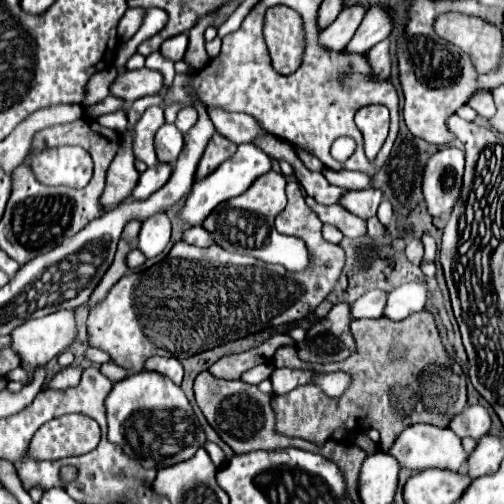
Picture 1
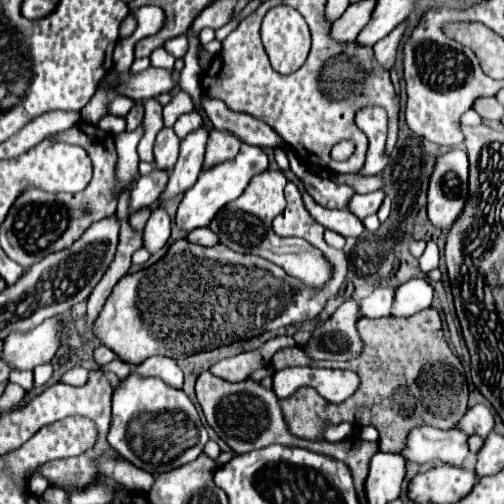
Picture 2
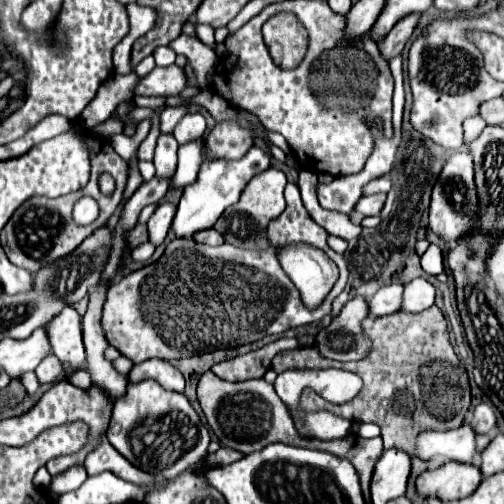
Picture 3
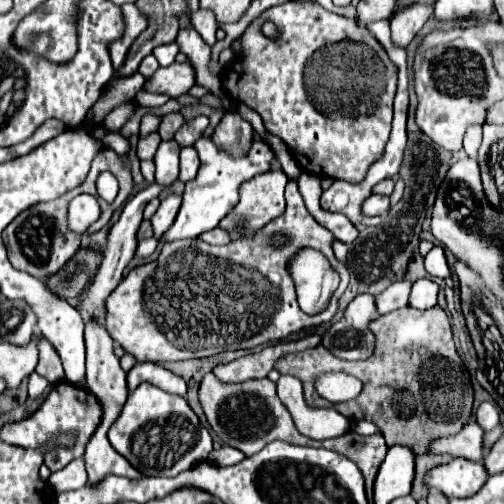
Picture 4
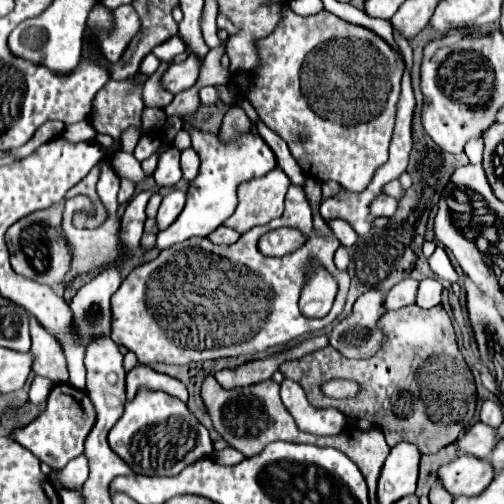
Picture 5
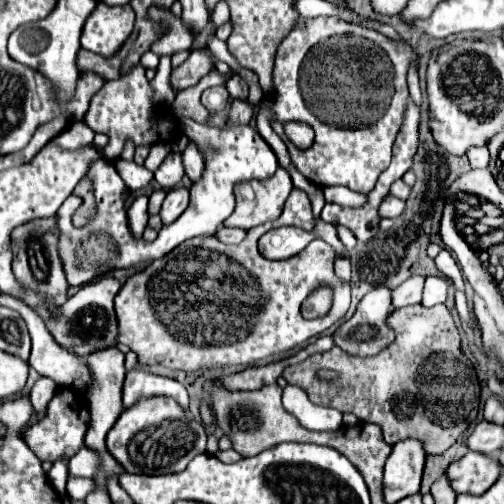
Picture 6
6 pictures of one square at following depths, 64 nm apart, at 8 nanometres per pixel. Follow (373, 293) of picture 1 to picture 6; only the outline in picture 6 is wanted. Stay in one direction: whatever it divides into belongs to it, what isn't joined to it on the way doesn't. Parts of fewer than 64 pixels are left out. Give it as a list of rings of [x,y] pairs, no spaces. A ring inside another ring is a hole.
[[[412,276],[404,284],[394,288],[392,290],[392,306],[402,308],[402,306],[418,304],[422,290],[424,290],[424,280],[426,280],[426,276]]]

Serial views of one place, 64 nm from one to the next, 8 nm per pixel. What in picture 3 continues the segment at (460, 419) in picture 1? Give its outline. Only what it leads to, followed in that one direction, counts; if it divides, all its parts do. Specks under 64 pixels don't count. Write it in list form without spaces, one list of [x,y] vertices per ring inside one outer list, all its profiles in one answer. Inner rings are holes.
[[[478,404],[474,410],[472,426],[478,434],[488,434],[496,426],[496,414],[490,404]]]

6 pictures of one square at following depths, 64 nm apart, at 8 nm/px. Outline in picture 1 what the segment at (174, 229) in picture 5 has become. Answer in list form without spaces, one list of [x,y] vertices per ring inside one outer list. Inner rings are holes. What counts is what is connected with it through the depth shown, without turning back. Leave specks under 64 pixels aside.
[[[240,144],[240,146],[238,146],[238,152],[236,152],[230,160],[226,160],[224,164],[220,164],[220,166],[218,166],[212,174],[208,174],[206,178],[200,178],[200,180],[194,182],[194,186],[192,186],[192,190],[188,192],[186,202],[184,202],[184,206],[182,206],[182,210],[180,210],[180,218],[182,218],[184,222],[188,222],[190,226],[202,224],[202,222],[208,218],[208,214],[210,214],[218,204],[222,204],[222,202],[226,202],[226,200],[230,200],[230,198],[240,196],[242,192],[246,192],[248,186],[250,186],[258,176],[262,176],[262,174],[266,174],[266,172],[270,170],[270,166],[272,166],[272,162],[270,162],[270,156],[268,156],[266,152],[262,152],[262,150],[256,148],[254,144]]]

